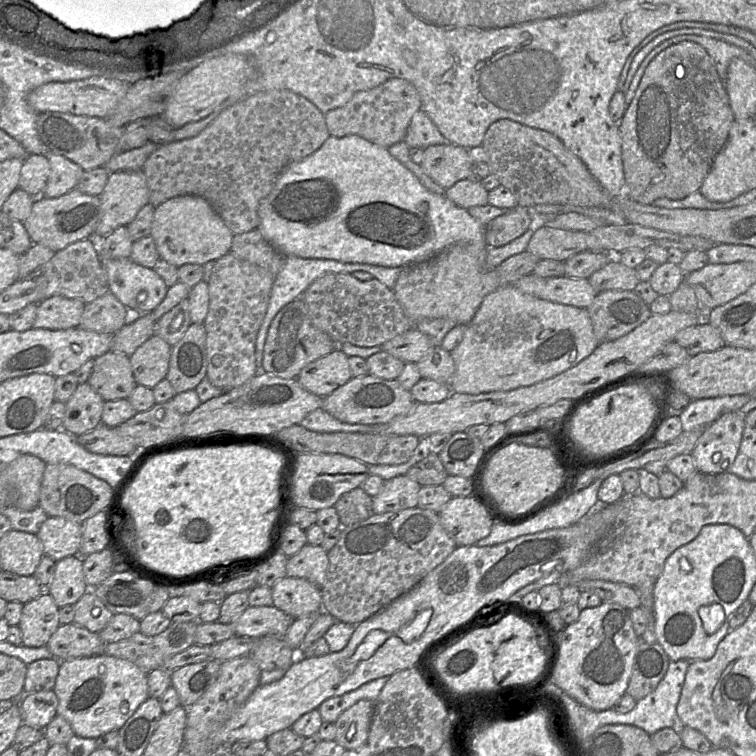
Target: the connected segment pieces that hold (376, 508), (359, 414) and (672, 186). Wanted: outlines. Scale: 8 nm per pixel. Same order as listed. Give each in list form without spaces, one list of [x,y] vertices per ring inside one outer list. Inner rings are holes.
[[[406,475],[385,480],[378,494],[372,497],[373,513],[384,514],[417,507],[420,488]]]
[[[367,374],[352,377],[329,396],[324,397],[321,408],[341,422],[370,425],[384,424],[397,416],[406,415],[412,411],[415,404],[411,392],[404,389],[397,379],[385,380]]]
[[[682,41],[665,48],[647,66],[631,103],[618,123],[629,197],[642,204],[651,204],[658,198],[682,199],[699,191],[716,155],[727,141],[733,122],[725,82],[705,48],[692,41]]]

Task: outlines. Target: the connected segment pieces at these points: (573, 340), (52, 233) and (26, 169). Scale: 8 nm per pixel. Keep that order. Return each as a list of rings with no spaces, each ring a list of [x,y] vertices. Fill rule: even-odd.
[[[504,284],[484,297],[461,341],[450,351],[455,372],[449,387],[453,393],[480,394],[530,386],[574,367],[598,345],[587,309],[539,299]]]
[[[74,188],[56,198],[35,199],[23,225],[33,243],[45,245],[57,252],[78,240],[93,238],[99,218],[100,205],[100,195],[88,195],[78,188]]]
[[[30,154],[23,160],[18,188],[31,196],[43,192],[50,173],[47,155]]]

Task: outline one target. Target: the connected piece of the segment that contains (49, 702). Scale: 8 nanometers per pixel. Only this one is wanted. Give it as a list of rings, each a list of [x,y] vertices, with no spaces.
[[[52,690],[23,693],[19,698],[22,724],[44,730],[57,715],[58,698]]]

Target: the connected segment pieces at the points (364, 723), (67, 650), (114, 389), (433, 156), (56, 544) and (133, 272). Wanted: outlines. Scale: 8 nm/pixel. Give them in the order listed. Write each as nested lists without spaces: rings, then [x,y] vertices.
[[[360,700],[343,711],[335,722],[335,741],[346,750],[361,747],[368,739],[373,714],[374,703],[369,700]]]
[[[70,623],[60,625],[46,647],[53,658],[67,660],[103,654],[105,644],[98,633]]]
[[[112,350],[94,359],[87,383],[104,401],[128,399],[137,385],[129,356]]]
[[[433,145],[424,149],[420,166],[425,173],[443,189],[471,178],[472,162],[467,149],[454,145]]]
[[[48,517],[37,532],[44,547],[44,555],[56,562],[78,555],[82,544],[82,523],[63,517]]]
[[[101,258],[106,271],[109,291],[125,307],[139,312],[151,312],[165,298],[168,286],[152,269],[128,258]]]

